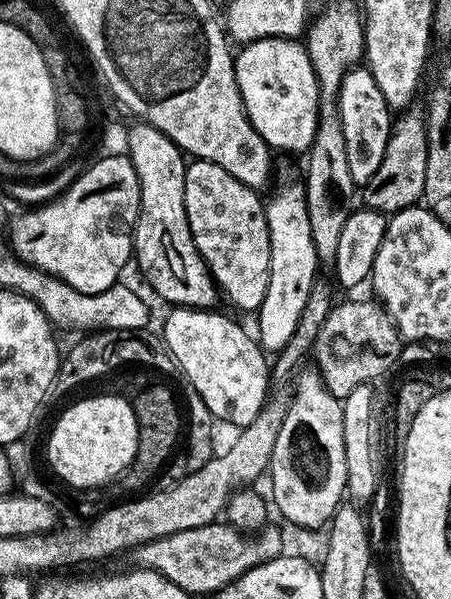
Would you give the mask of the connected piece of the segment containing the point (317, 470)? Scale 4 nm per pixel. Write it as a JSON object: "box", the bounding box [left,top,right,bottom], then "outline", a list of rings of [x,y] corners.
{"box":[269,368,347,530],"outline":[[[306,368],[298,371],[297,377],[293,382],[293,391],[295,390],[295,399],[290,399],[287,407],[287,415],[281,424],[281,428],[277,432],[277,444],[273,444],[273,456],[271,457],[271,465],[269,467],[269,478],[271,474],[271,494],[269,493],[270,501],[292,522],[295,526],[300,526],[303,530],[315,530],[318,526],[326,527],[330,523],[331,518],[335,514],[337,507],[344,501],[345,491],[347,489],[347,473],[345,472],[345,440],[343,439],[343,403],[340,399],[334,398],[327,386],[323,382],[323,376],[318,369]]]}

